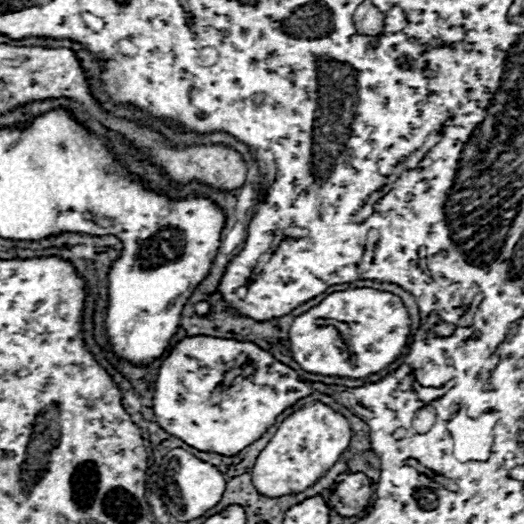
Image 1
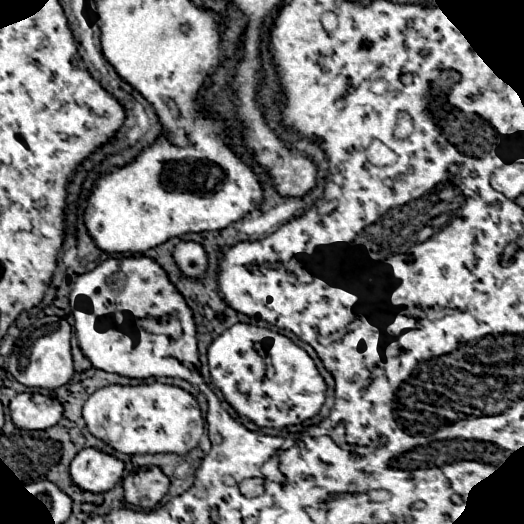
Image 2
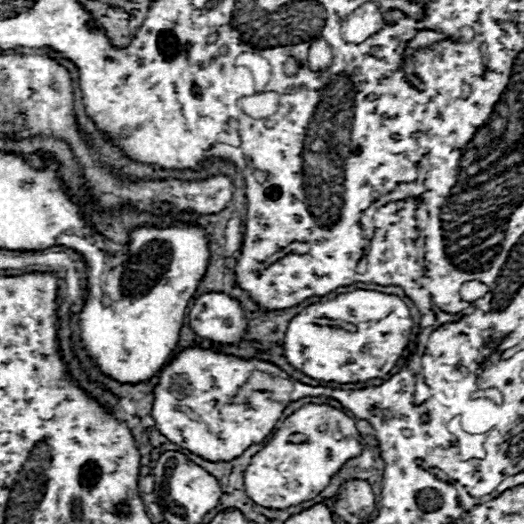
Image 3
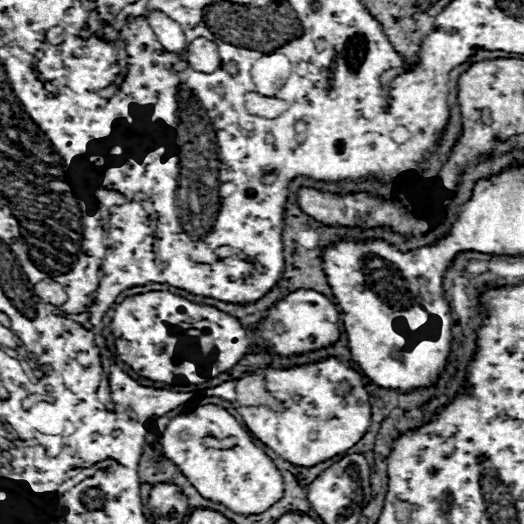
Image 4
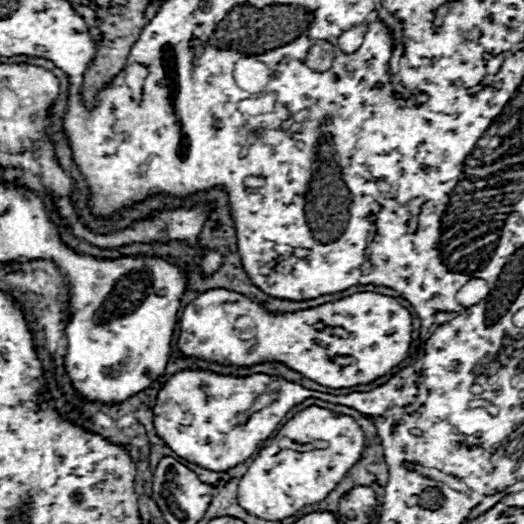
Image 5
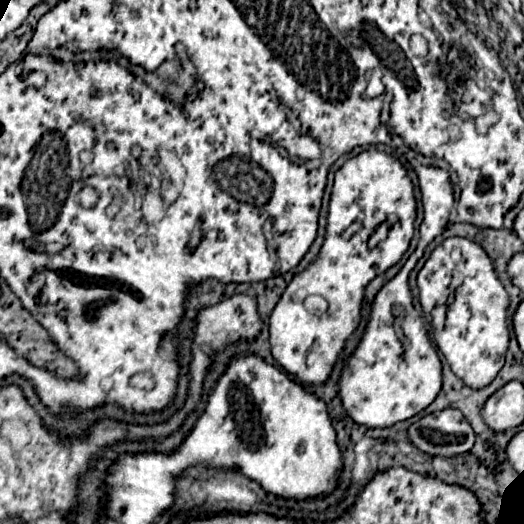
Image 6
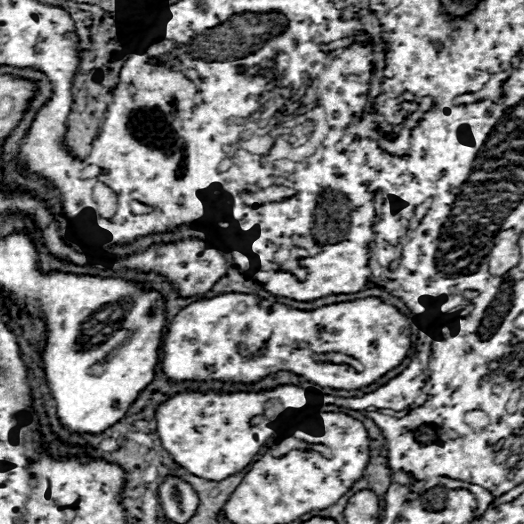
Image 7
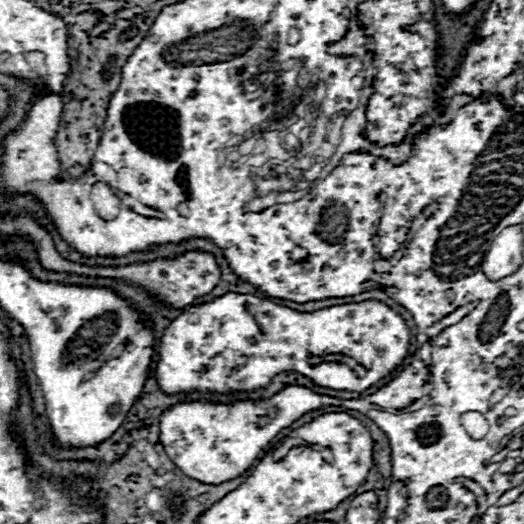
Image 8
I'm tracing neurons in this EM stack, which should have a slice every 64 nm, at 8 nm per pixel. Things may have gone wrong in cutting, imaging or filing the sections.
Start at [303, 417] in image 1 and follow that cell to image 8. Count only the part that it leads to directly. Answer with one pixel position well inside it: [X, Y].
[276, 495]

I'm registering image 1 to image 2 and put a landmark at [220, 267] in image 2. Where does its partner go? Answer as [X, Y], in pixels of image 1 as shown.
[238, 297]

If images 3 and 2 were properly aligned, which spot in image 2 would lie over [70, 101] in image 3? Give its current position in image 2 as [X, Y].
[255, 11]

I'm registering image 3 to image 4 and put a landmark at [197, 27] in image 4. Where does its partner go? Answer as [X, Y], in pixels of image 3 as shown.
[326, 27]

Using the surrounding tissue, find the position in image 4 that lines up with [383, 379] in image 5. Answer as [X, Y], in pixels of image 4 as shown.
[140, 379]

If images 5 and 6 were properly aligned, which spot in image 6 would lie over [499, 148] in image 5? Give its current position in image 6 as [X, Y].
[253, 0]

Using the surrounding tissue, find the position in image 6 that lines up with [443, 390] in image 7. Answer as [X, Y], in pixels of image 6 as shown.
[452, 148]

